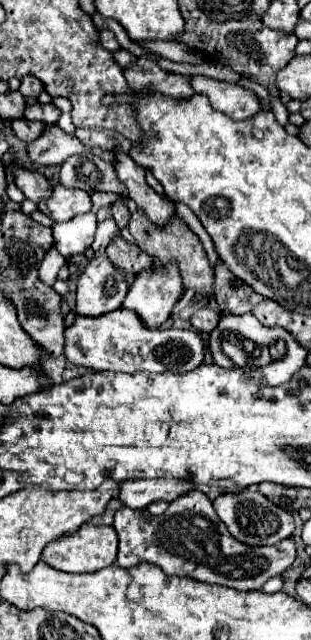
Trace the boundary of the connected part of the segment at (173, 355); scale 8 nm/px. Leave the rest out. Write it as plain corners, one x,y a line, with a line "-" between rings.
121,307
101,317
75,317
75,323
65,329
65,357
93,371
189,373
203,363
205,343
197,331
149,329
135,311

